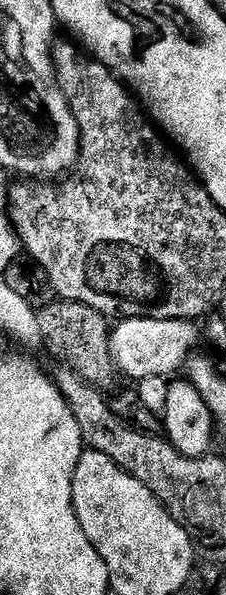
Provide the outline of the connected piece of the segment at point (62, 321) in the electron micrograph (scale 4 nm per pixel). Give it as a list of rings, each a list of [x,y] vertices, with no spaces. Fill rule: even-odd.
[[[55,299],[50,305],[37,310],[38,315],[38,335],[41,344],[46,344],[46,349],[59,362],[59,366],[70,369],[76,375],[80,375],[90,385],[99,387],[107,387],[116,378],[116,366],[114,364],[114,356],[110,354],[110,334],[112,332],[111,322],[103,313],[96,311],[92,307],[88,307],[84,303],[76,303],[75,301],[63,301]]]

